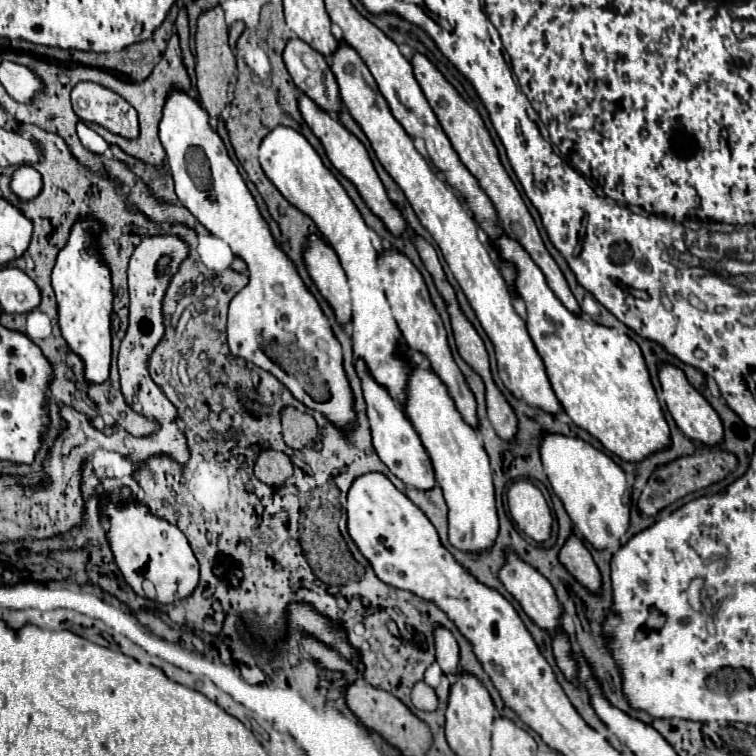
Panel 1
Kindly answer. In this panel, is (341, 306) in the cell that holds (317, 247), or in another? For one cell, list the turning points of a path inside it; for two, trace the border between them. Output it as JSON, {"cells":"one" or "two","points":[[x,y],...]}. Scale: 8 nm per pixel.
{"cells":"one","points":[[333,277]]}

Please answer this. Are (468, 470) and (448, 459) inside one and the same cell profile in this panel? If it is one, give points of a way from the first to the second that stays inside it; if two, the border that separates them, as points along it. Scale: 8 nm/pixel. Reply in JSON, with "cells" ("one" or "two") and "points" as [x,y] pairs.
{"cells":"one","points":[[458,466]]}

